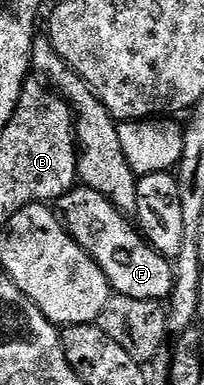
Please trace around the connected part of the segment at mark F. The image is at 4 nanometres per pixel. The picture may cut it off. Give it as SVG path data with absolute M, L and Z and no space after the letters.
M77 186L60 197L57 208L73 240L100 266L116 295L168 301L173 289L173 264L149 247L144 235L132 223L128 224L124 212L107 197L97 190Z

